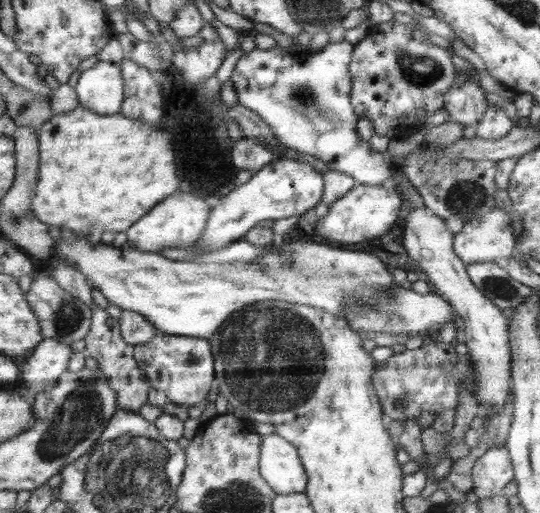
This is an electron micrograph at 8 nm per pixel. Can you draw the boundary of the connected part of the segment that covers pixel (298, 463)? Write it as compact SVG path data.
M277 433L263 436L259 472L276 494L301 494L307 488L307 473L297 448Z

